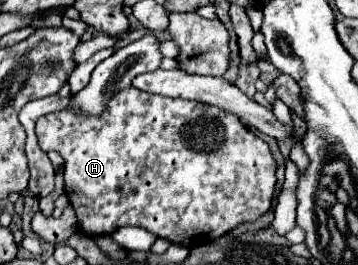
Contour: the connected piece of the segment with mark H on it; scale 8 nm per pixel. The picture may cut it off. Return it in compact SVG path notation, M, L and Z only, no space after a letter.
M125 88L119 94L113 96L113 100L109 102L107 110L101 116L93 116L93 118L79 118L79 114L73 112L73 108L65 108L61 112L53 112L47 116L41 116L37 120L37 138L39 138L39 146L49 152L55 150L61 154L63 158L63 180L65 180L65 192L67 198L71 202L71 206L77 212L79 218L79 228L91 236L91 234L109 234L121 226L141 226L145 230L149 230L151 234L165 238L173 244L181 244L187 248L193 246L203 246L213 242L215 238L231 232L233 228L237 228L243 222L255 222L257 218L261 218L269 208L271 208L271 196L277 184L275 178L275 160L271 156L271 150L267 146L267 142L263 142L259 136L255 136L237 116L227 114L215 106L205 106L201 102L191 102L191 100L183 100L183 98L167 98L167 96L159 96L159 94L145 94L143 90L137 88Z

